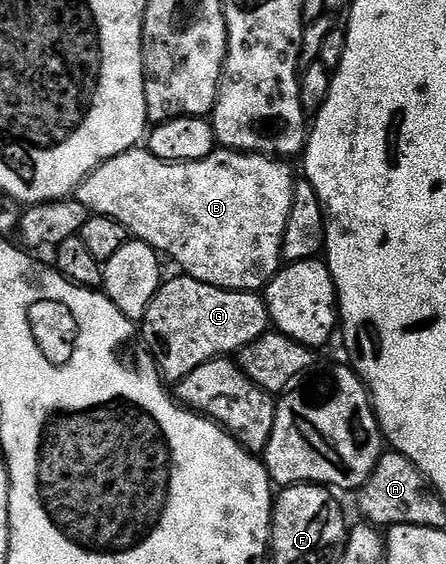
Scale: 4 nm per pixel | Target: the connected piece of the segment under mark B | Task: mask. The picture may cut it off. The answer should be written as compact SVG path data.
M133 148L116 158L106 160L94 172L90 172L82 180L82 184L76 189L74 195L76 201L87 206L92 214L101 214L110 220L118 220L128 229L133 239L139 240L151 246L161 255L173 258L181 266L183 273L189 278L197 278L199 282L205 282L211 286L217 286L223 290L250 290L253 292L263 291L264 287L271 282L272 277L282 269L282 255L284 253L284 233L286 224L290 220L290 208L296 191L297 175L292 175L287 161L267 154L246 154L239 150L226 150L217 148L210 156L206 156L201 162L163 162L158 160L147 148Z

